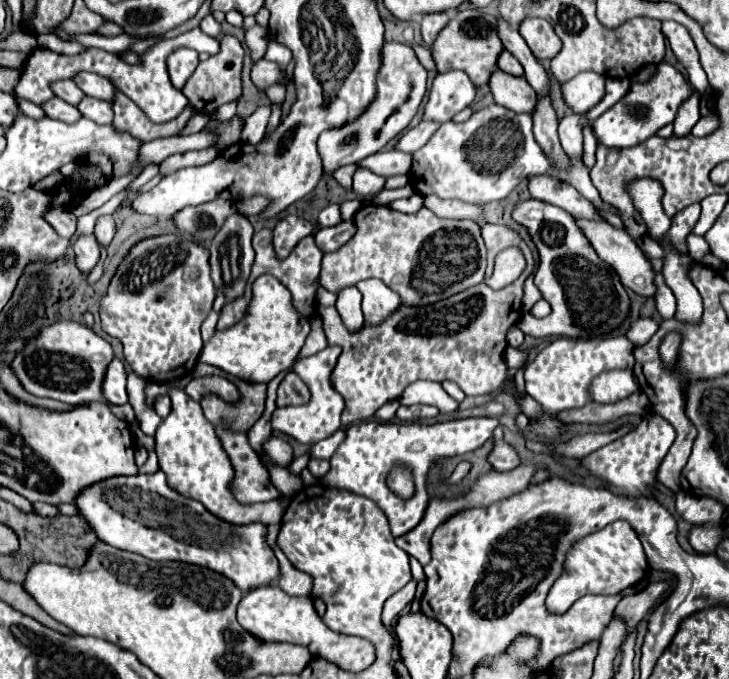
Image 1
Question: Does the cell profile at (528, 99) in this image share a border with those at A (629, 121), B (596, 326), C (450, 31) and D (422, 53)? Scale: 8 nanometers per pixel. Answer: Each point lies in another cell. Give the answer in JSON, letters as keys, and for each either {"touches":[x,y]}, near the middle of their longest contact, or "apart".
{"A":"apart","B":"apart","C":{"touches":[490,77]},"D":"apart"}

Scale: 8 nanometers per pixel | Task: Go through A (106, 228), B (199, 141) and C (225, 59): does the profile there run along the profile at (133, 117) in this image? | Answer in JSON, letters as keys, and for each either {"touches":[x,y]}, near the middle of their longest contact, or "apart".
{"A":"apart","B":{"touches":[161,137]},"C":{"touches":[192,107]}}

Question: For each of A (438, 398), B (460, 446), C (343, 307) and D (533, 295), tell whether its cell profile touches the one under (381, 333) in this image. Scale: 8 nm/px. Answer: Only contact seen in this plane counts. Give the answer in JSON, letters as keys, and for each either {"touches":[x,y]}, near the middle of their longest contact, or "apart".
{"A":{"touches":[418,380]},"B":{"touches":[358,421]},"C":{"touches":[343,321]},"D":{"touches":[523,292]}}

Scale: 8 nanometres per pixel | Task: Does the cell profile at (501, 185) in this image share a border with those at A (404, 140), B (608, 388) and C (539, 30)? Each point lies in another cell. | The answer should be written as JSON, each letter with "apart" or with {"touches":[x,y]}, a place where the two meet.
{"A":{"touches":[427,140]},"B":"apart","C":"apart"}

